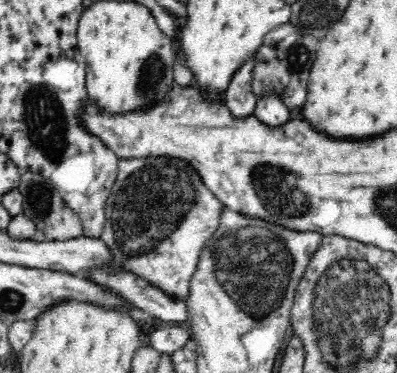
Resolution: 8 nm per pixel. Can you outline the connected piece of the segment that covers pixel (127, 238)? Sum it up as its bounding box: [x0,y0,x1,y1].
[101,158,220,300]

